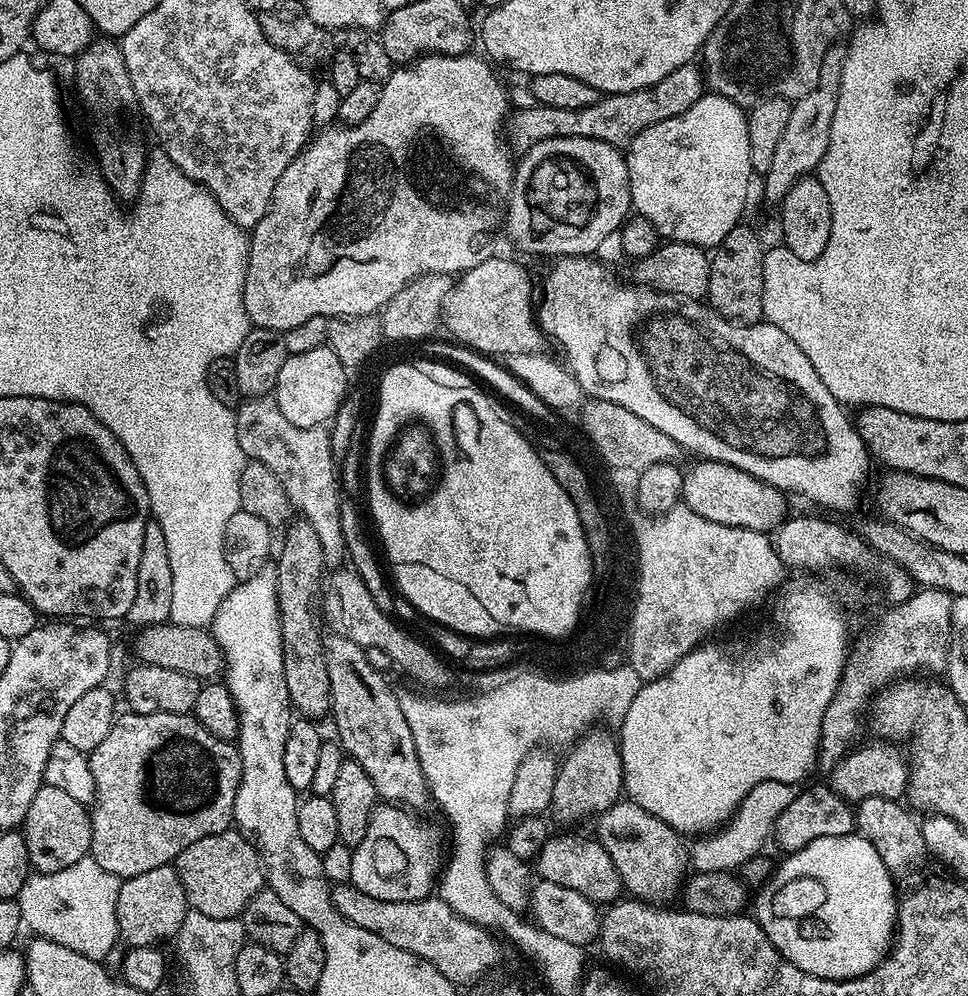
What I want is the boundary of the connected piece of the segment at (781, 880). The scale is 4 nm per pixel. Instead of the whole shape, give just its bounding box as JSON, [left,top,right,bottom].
[754,834,898,980]

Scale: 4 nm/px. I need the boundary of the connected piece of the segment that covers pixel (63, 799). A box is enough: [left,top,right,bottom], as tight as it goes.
[22,785,92,873]

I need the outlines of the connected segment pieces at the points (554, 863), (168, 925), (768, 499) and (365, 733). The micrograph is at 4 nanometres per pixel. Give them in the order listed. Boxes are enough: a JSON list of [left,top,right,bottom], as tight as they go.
[[534,835,622,906],[117,864,190,948],[682,458,789,534],[324,635,430,810]]

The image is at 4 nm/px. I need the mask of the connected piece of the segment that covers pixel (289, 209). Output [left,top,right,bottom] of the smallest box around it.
[244,54,514,333]

